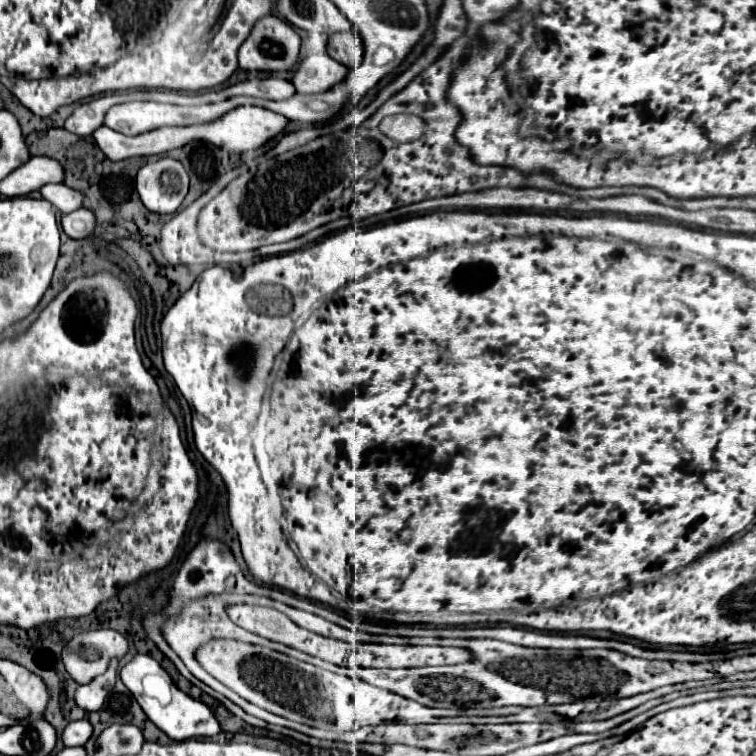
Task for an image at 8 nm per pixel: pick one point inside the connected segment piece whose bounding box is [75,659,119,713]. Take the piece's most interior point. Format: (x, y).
(90, 697)

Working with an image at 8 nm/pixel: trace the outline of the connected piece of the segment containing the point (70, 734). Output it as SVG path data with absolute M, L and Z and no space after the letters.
M87 719L81 721L71 721L65 731L63 731L63 743L65 747L77 747L77 745L85 745L87 739L91 737L93 727Z

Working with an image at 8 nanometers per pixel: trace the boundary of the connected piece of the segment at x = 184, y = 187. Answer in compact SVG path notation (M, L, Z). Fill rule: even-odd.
M163 157L143 165L137 173L135 185L149 211L175 213L189 191L189 175L179 161Z

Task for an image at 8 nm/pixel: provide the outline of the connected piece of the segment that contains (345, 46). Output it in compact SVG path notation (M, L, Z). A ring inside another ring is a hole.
M355 29L347 33L335 33L329 37L327 51L333 59L341 61L351 69L357 69L363 61L363 39Z

